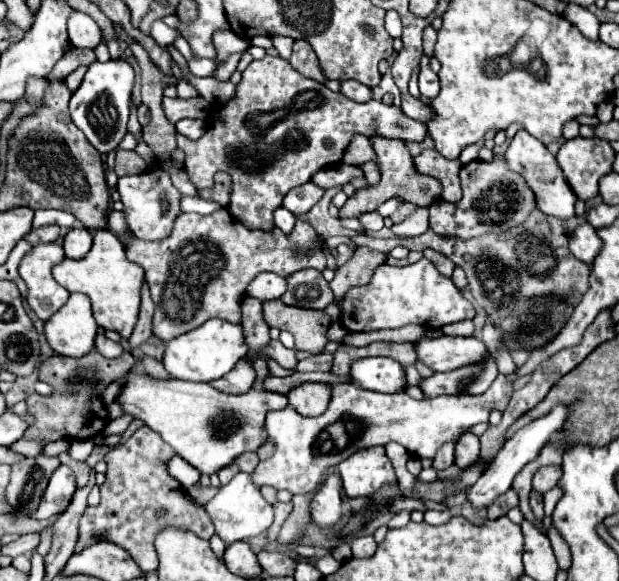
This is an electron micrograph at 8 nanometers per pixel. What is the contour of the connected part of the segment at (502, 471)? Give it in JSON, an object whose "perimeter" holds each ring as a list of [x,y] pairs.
{"perimeter":[[[558,404],[554,406],[548,416],[540,416],[540,418],[534,418],[532,422],[528,422],[522,430],[518,430],[512,438],[508,438],[504,442],[504,446],[498,450],[498,454],[492,458],[492,462],[486,466],[486,470],[482,472],[482,476],[478,478],[476,484],[472,484],[466,492],[466,502],[474,508],[474,510],[482,510],[482,508],[488,508],[490,504],[496,502],[496,498],[504,492],[508,492],[512,488],[512,482],[516,478],[516,474],[530,462],[534,460],[540,450],[548,444],[548,440],[558,434],[564,424],[566,424],[566,418],[570,414],[570,404]]]}

